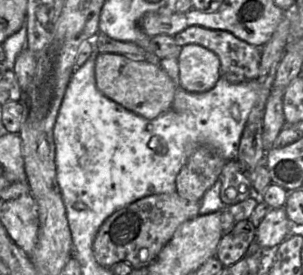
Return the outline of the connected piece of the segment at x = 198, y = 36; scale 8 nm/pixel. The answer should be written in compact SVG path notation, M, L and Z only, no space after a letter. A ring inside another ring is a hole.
M190 26L174 36L183 47L198 44L214 52L220 61L220 73L230 83L257 79L260 72L261 48L240 40L224 30Z

